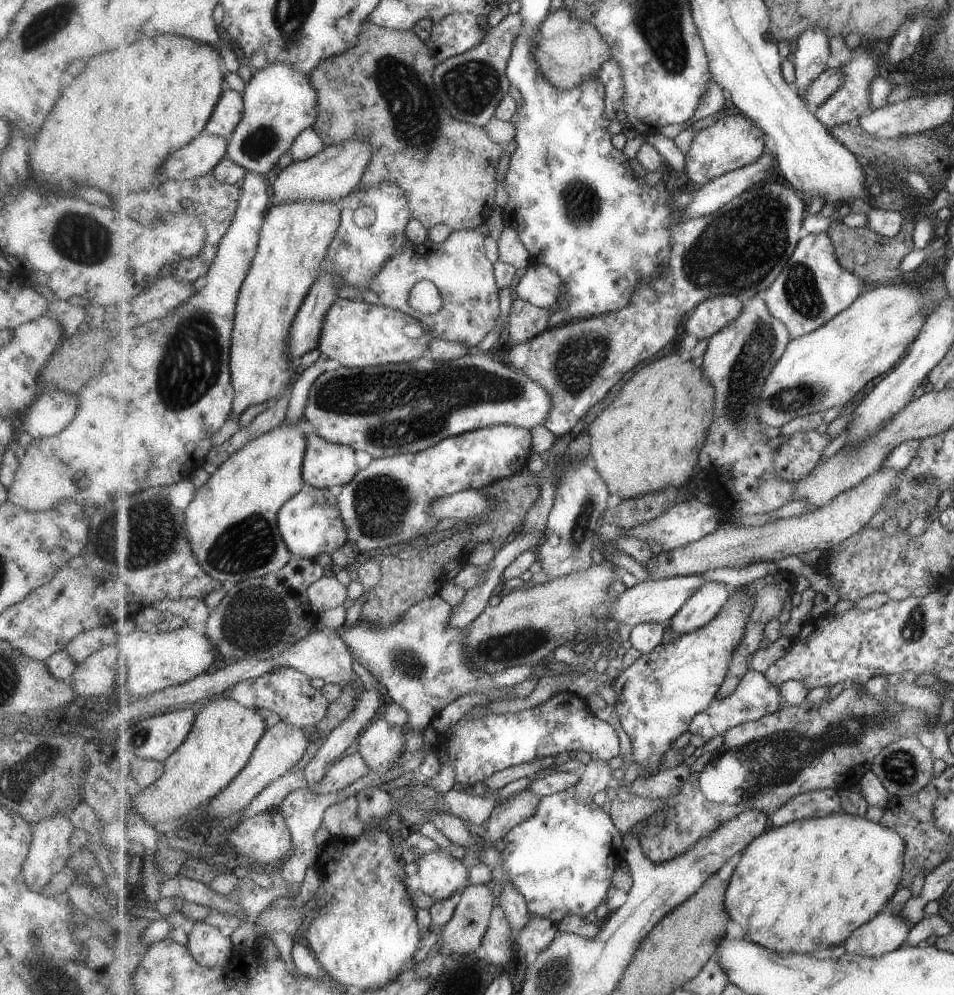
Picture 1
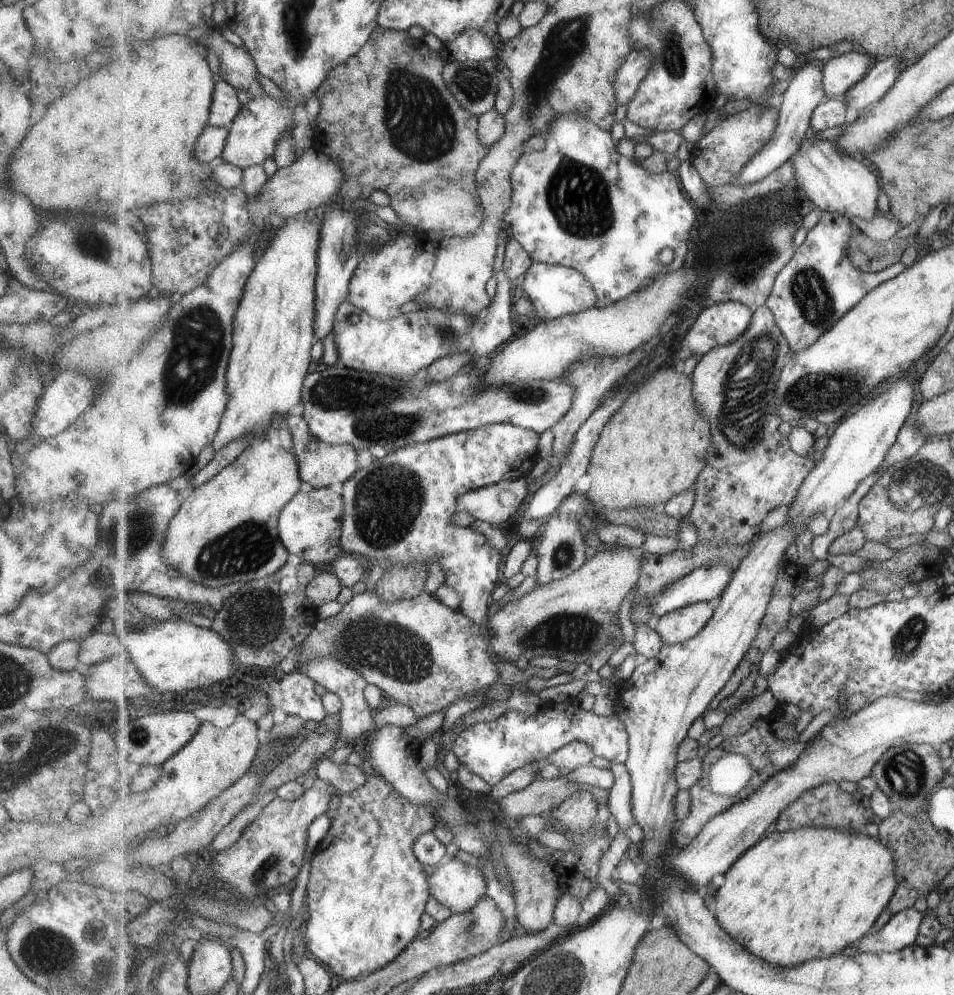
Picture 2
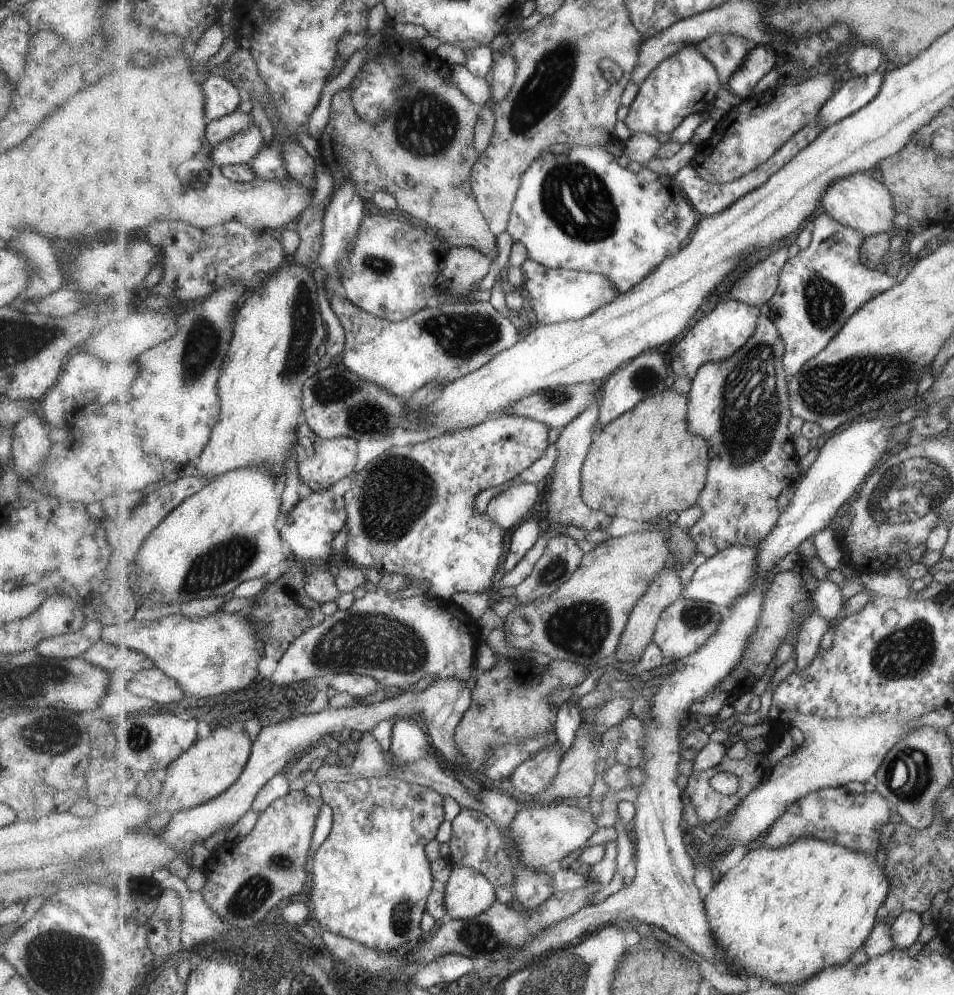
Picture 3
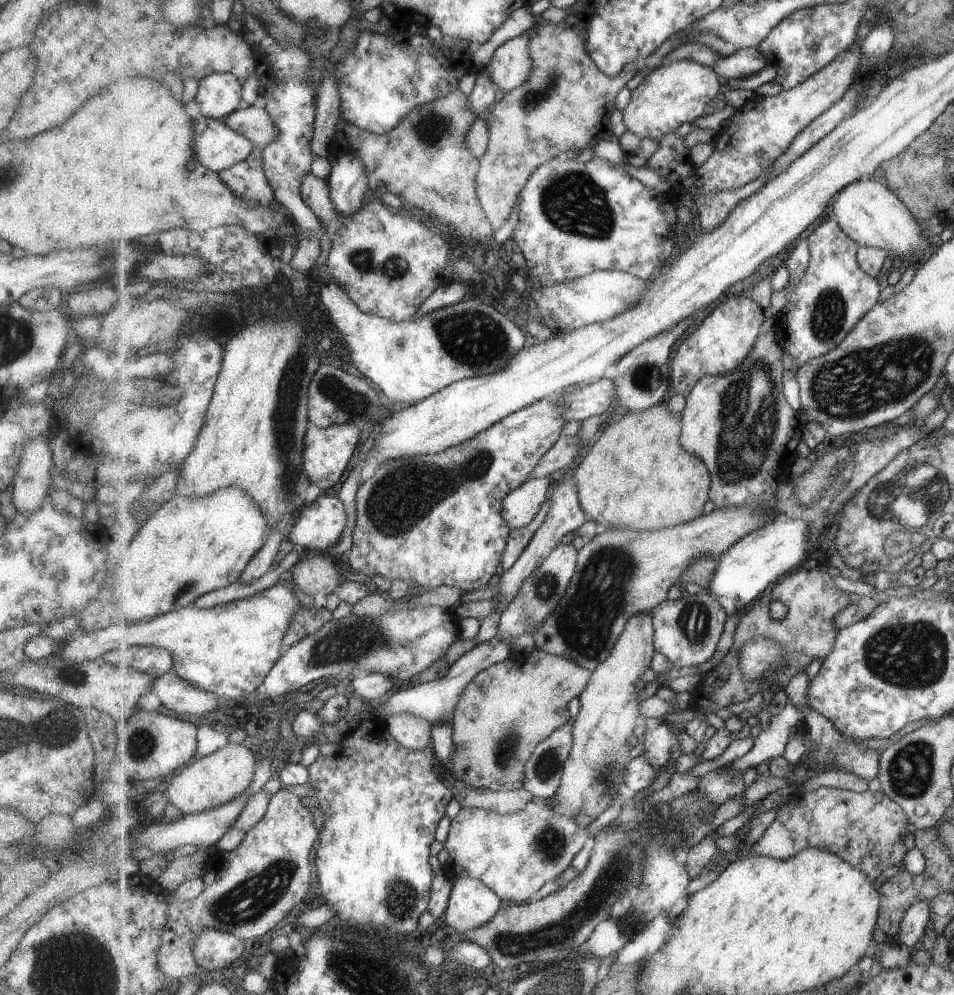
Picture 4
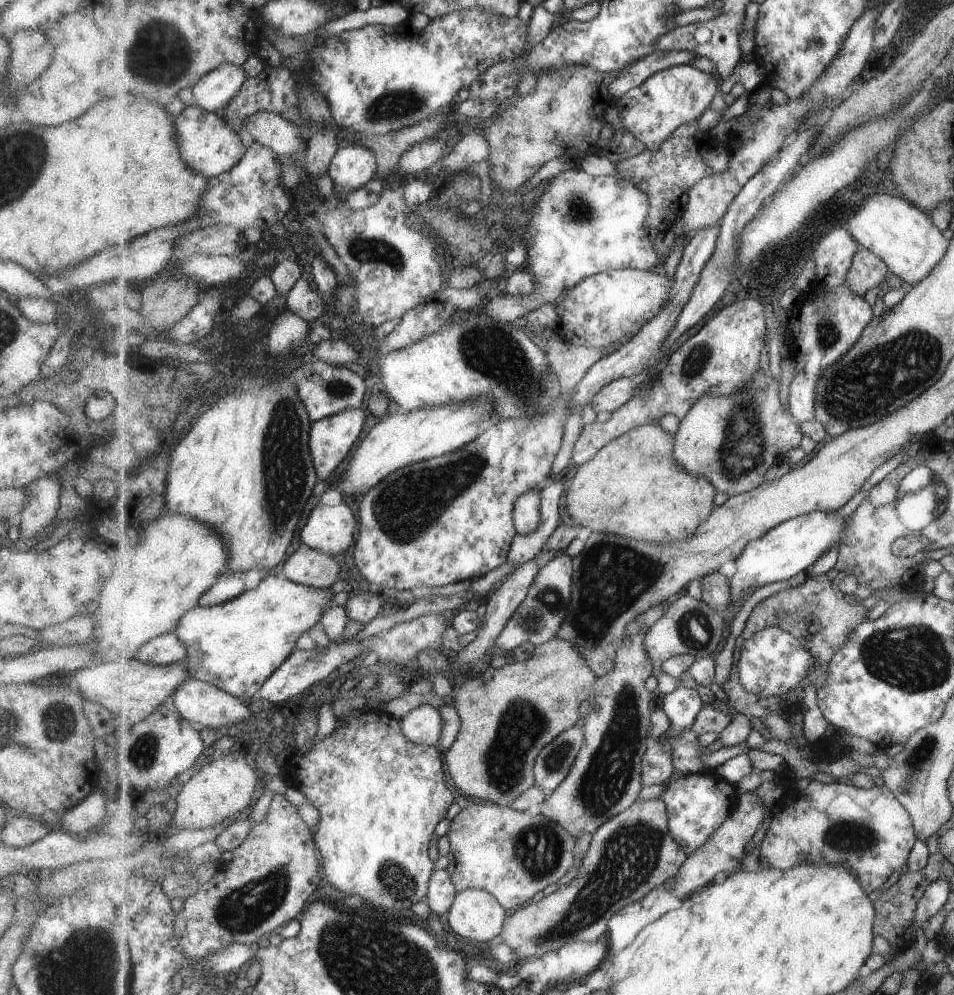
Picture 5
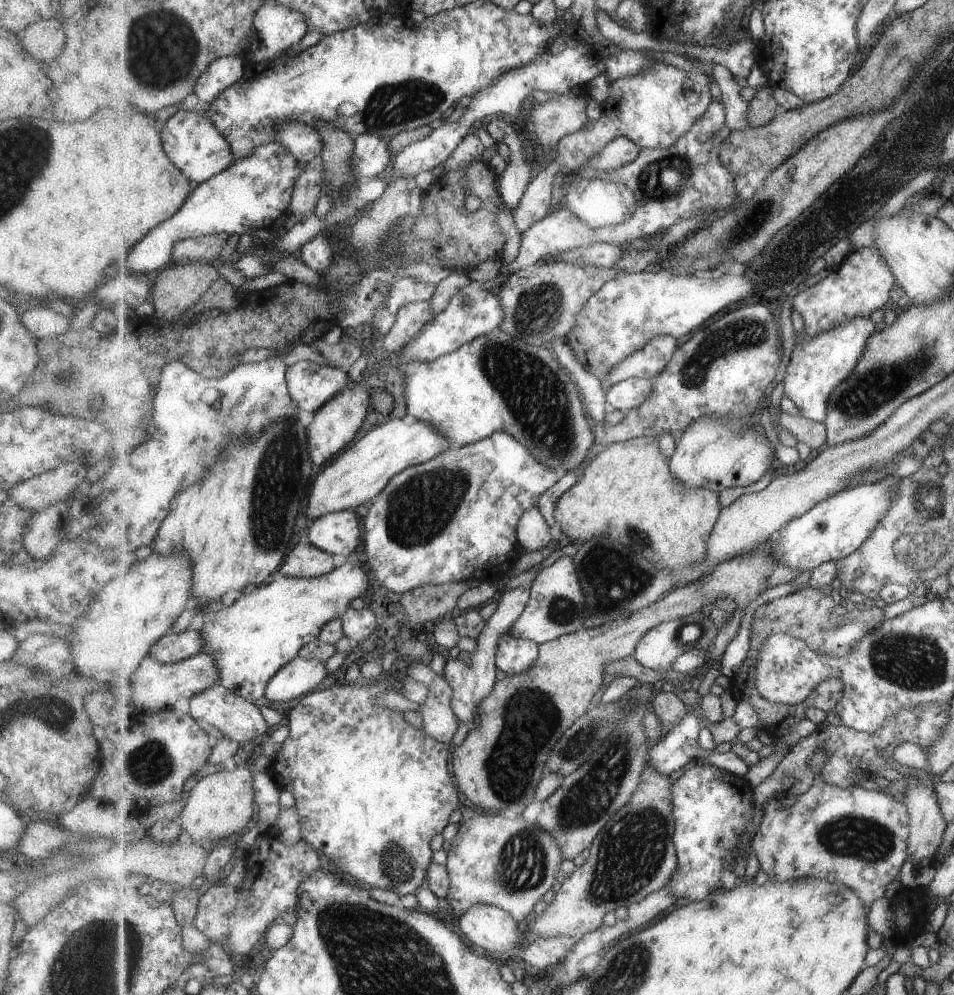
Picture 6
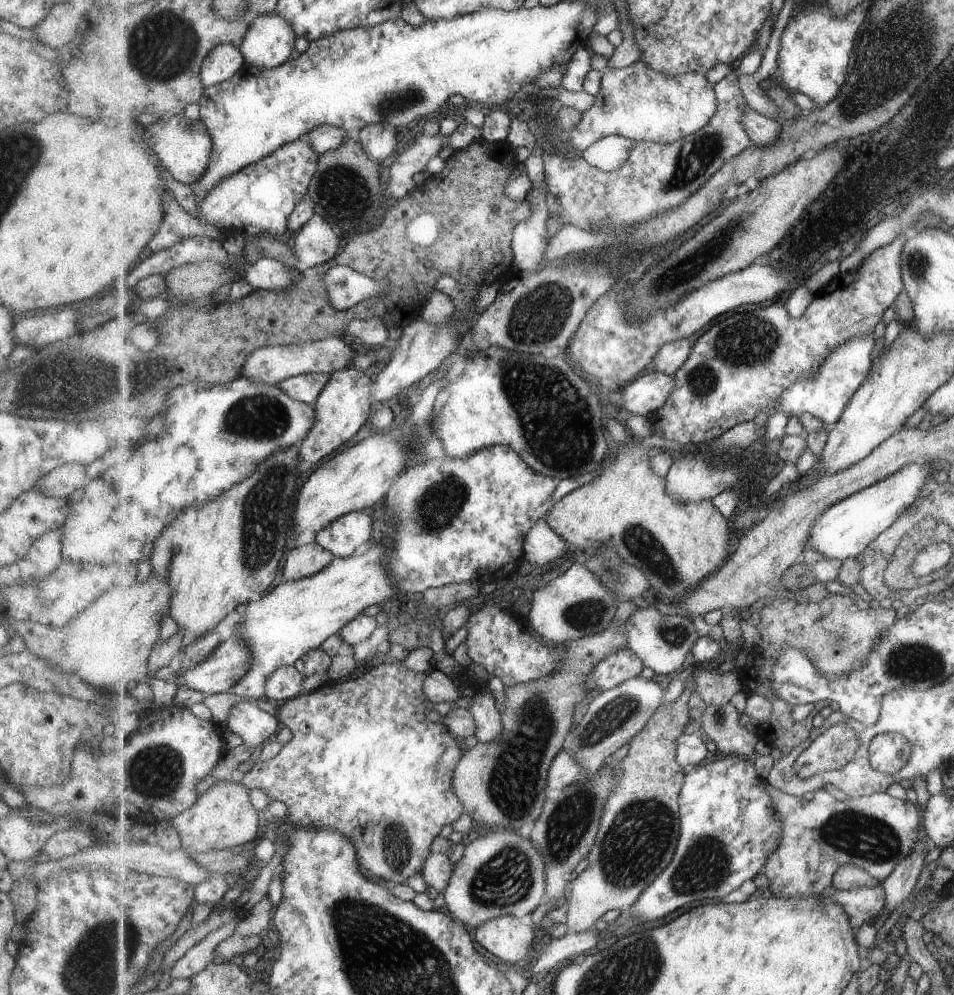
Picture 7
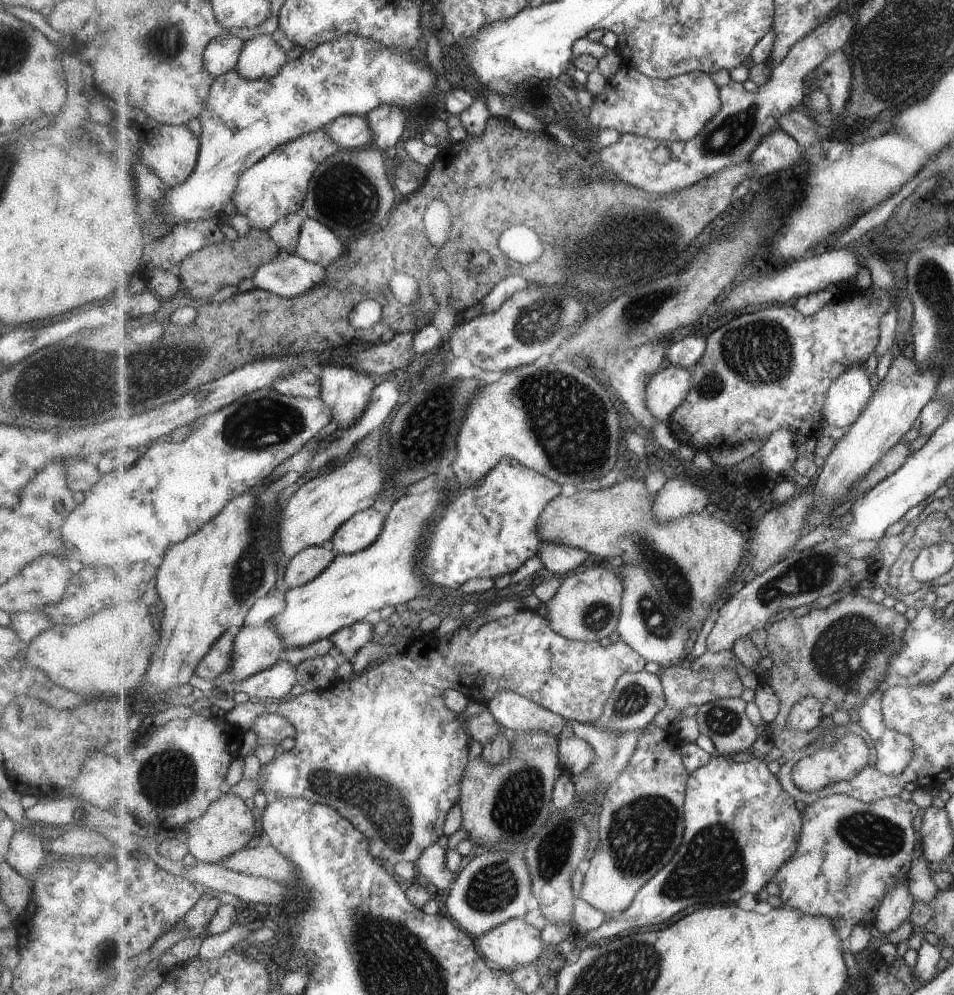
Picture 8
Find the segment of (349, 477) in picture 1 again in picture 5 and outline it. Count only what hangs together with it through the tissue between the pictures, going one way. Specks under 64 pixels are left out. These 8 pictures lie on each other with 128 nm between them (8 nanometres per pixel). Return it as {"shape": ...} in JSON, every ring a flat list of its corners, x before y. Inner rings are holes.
{"shape":[[351,408,351,410,341,412,341,414,329,416,325,420,312,422,310,427,310,452,319,480,332,480,331,478,337,472,337,468,347,460,351,448,357,444,361,430,365,430,365,419,369,417,366,408]]}

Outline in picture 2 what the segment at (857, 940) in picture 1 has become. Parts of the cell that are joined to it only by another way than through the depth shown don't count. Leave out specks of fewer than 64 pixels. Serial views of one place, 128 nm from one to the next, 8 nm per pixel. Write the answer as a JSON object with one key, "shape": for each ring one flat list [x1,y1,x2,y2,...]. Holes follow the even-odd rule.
{"shape":[[915,908,898,912,881,930,871,930,860,940,860,952,894,953,915,945,921,923,927,914,931,914,931,910,924,914,917,912]]}

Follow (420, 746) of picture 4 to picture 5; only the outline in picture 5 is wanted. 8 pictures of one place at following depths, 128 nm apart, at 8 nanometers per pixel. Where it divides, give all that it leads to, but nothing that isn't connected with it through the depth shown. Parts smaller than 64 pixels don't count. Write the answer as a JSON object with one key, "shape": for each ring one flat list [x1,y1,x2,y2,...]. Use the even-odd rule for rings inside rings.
{"shape":[[431,704,419,705,400,721,403,736,407,736,413,744,440,746,444,722,439,708]]}

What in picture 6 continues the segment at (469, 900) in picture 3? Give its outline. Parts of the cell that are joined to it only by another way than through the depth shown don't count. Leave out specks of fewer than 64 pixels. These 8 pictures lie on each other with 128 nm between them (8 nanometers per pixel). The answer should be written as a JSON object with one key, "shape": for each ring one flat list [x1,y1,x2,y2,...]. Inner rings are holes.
{"shape":[[473,904,458,917,460,932,471,943,493,954,500,952,507,960,517,957,525,929,509,912,489,904]]}

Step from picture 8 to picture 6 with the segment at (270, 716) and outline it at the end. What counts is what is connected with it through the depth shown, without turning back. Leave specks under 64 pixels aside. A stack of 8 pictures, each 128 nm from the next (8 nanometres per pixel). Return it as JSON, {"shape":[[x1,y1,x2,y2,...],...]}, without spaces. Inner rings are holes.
{"shape":[[220,685,213,686,198,696,193,696,189,700,189,713,202,725,211,725,224,737,231,738,240,744,249,743,269,730,269,722,265,720,259,706,255,706,253,702,237,696]]}

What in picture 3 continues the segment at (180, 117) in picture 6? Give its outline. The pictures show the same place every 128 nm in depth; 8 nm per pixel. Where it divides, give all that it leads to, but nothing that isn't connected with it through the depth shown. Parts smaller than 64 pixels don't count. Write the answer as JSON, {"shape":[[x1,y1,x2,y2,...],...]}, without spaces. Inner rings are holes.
{"shape":[[253,122,237,136,227,138,223,144,212,148,211,158,218,167,252,164,252,160,265,148,265,138,259,126]]}

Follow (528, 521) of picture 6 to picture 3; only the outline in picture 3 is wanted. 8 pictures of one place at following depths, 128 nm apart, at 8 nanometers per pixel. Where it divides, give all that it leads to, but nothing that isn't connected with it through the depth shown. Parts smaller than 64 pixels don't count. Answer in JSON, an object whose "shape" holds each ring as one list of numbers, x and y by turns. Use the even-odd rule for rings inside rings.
{"shape":[[527,482,511,484,511,488,503,490,489,502,487,516,491,516,491,520,505,530,521,525,534,514,533,508,541,498,541,486]]}

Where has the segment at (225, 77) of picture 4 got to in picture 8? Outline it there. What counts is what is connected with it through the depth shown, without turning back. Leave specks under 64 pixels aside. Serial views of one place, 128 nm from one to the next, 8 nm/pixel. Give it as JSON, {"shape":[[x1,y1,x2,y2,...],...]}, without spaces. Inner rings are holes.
{"shape":[[230,35,215,38,204,54,206,70,215,78,235,71,239,66,245,42,246,40]]}

